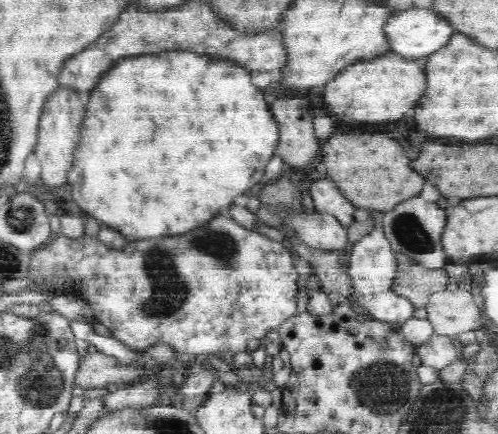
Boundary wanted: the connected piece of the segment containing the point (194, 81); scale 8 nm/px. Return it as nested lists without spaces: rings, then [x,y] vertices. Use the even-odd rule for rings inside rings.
[[[165,52],[161,55],[153,55],[153,57],[147,55],[147,57],[119,60],[113,68],[113,73],[109,73],[109,77],[103,77],[103,79],[89,93],[89,97],[85,97],[87,111],[85,111],[85,121],[81,129],[83,143],[77,145],[75,149],[75,163],[73,163],[73,171],[69,173],[69,179],[77,179],[77,183],[73,183],[73,201],[79,203],[81,205],[79,209],[89,213],[91,219],[95,217],[95,221],[100,225],[103,223],[103,226],[111,227],[123,237],[137,239],[137,241],[153,239],[153,237],[175,237],[175,235],[185,235],[197,227],[203,227],[213,217],[217,217],[219,211],[231,209],[242,202],[246,195],[253,192],[257,183],[261,186],[261,180],[265,177],[265,169],[271,157],[276,154],[278,125],[271,117],[271,113],[267,111],[267,105],[265,105],[263,95],[259,93],[260,90],[251,82],[250,72],[235,64],[225,65],[223,60],[209,61],[207,57],[197,57],[195,53]],[[135,173],[167,173],[167,175],[135,175]]]

